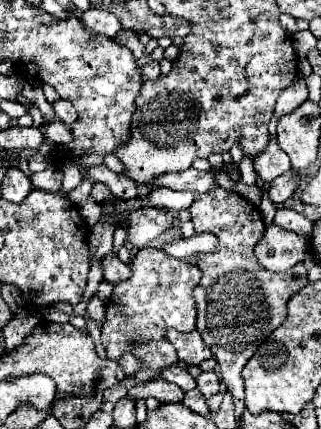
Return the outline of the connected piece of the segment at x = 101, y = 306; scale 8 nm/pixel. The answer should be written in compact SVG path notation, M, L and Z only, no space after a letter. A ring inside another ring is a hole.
M93 297L91 303L87 305L87 315L89 315L97 325L103 325L103 321L105 321L105 303L103 303L99 297Z

